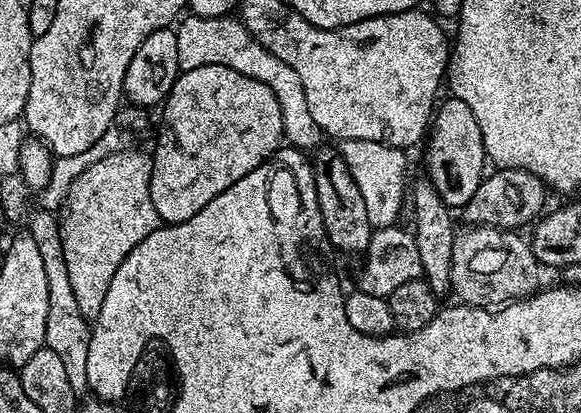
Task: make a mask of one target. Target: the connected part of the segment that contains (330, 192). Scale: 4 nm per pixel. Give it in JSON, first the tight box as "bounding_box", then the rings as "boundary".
{"bounding_box":[314,147,374,257],"boundary":[[[321,147],[315,156],[314,182],[318,190],[318,206],[322,210],[322,222],[328,240],[337,253],[349,252],[350,255],[359,257],[367,250],[374,229],[368,220],[366,201],[358,190],[358,182],[354,182],[346,162],[335,147]]]}

